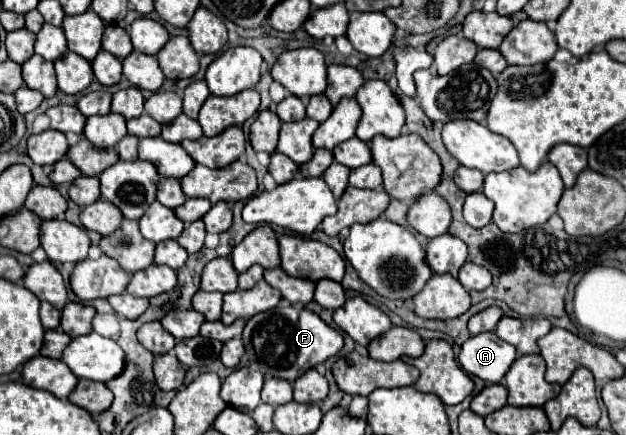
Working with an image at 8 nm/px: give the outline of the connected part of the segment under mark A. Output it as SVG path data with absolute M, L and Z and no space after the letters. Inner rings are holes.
M494 331L490 333L480 333L480 335L474 335L470 337L464 345L462 345L462 351L460 351L460 365L462 369L468 373L468 375L474 375L474 377L480 377L482 381L486 383L500 383L506 375L506 371L510 369L510 365L514 363L516 359L516 351L514 347L510 347L510 343L504 343L502 339L498 339L498 335Z

